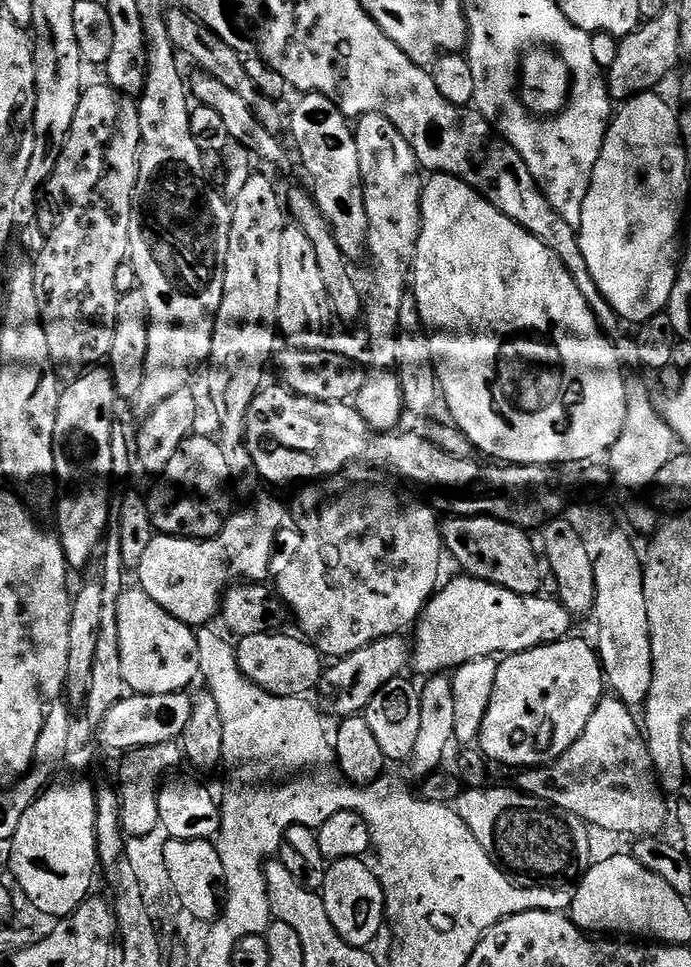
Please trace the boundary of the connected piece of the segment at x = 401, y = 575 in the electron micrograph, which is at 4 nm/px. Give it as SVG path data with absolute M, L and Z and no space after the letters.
M336 474L332 477L318 480L308 485L296 498L296 508L300 512L306 512L297 516L296 526L301 536L300 542L290 558L280 557L273 563L272 576L275 580L274 591L281 600L284 601L285 609L296 619L296 624L301 628L303 639L313 644L324 658L339 658L349 656L358 650L362 650L370 642L378 638L386 638L403 633L403 628L411 629L420 619L421 612L424 611L425 604L433 597L437 591L438 583L436 579L440 576L440 552L442 556L442 524L438 519L437 513L416 501L410 500L406 495L384 485L384 484L366 484L364 482L354 482L344 478L342 474Z

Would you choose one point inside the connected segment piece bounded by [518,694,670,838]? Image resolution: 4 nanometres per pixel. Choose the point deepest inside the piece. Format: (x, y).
(606, 779)

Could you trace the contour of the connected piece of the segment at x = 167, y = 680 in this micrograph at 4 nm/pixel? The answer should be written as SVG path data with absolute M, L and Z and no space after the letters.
M139 586L125 587L118 598L118 646L122 646L122 678L125 685L133 693L149 696L150 694L170 694L171 692L183 692L191 689L192 679L200 676L200 663L198 662L198 642L196 641L195 631L189 625L183 624L178 618L171 616L166 610L162 610L162 606L158 606L158 602L154 602L154 598L150 598L150 594L146 594L143 588Z

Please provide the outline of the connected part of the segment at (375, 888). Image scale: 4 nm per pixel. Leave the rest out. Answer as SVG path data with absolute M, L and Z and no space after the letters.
M363 859L338 860L328 864L328 873L324 879L322 895L326 914L330 914L330 922L334 922L334 930L340 937L356 948L367 949L368 943L380 932L380 927L385 927L386 913L384 910L384 891L380 885L380 877L371 867L364 865Z

